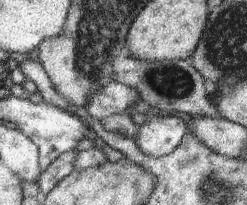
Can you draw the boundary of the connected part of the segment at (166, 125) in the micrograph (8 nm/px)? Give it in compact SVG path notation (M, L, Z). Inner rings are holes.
M155 115L137 126L133 141L146 156L163 157L182 142L186 131L187 126L180 117Z

